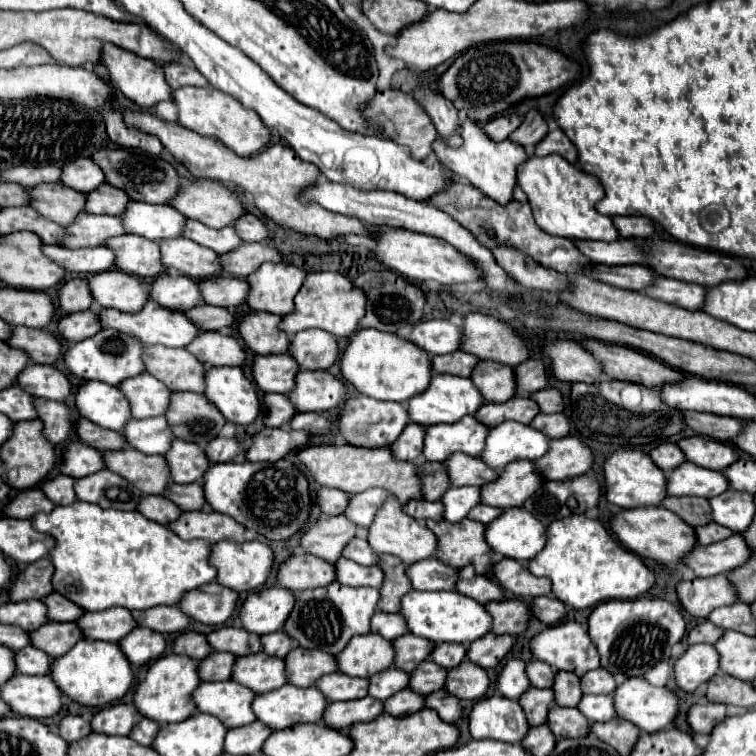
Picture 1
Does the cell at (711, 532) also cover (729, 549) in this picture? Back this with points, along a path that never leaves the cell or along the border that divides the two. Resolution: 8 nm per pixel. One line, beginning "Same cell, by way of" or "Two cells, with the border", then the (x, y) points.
Two cells, with the border (697, 544), (707, 546), (716, 542), (724, 541), (725, 539), (728, 539), (729, 537), (731, 537), (731, 535), (734, 534)

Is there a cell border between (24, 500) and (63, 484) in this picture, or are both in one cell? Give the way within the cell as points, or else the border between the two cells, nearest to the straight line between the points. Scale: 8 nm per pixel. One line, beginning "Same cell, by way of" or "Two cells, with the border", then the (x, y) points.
Two cells, with the border (39, 487), (44, 491), (44, 494), (47, 496), (47, 499), (50, 499), (56, 506)

